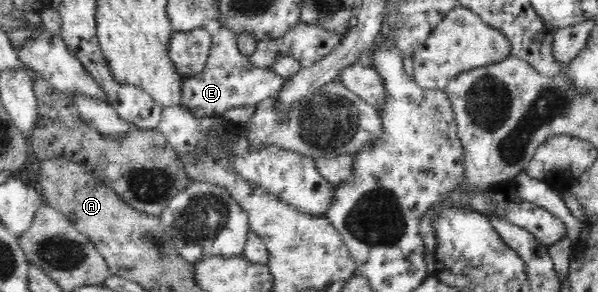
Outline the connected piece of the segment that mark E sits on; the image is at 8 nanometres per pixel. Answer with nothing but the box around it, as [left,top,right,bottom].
[180,26,289,118]

